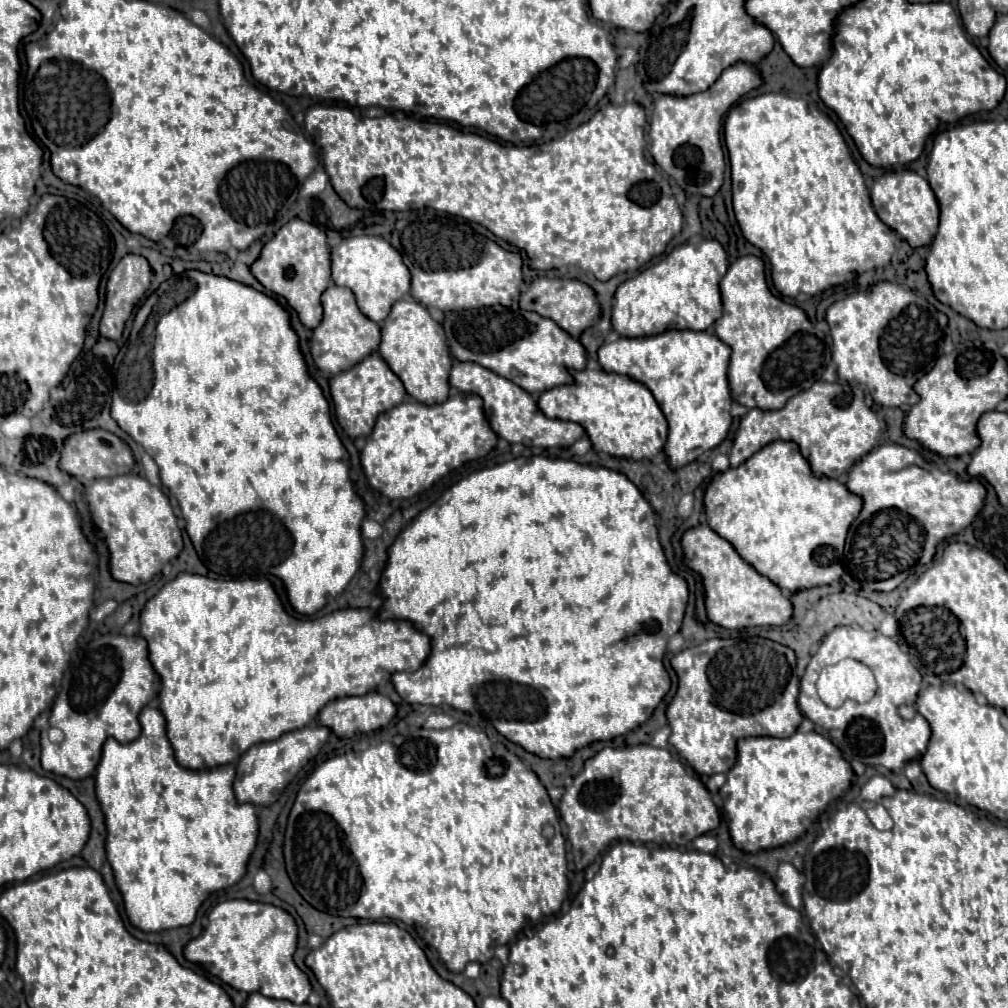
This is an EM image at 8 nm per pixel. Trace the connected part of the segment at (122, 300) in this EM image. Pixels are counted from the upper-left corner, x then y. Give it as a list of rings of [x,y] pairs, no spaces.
[[[127,254],[125,258],[121,258],[121,262],[111,270],[109,280],[107,280],[105,310],[103,310],[103,318],[101,318],[101,324],[99,324],[101,336],[105,336],[109,340],[119,340],[121,338],[125,322],[133,312],[133,306],[141,300],[141,296],[145,294],[149,284],[151,284],[151,268],[149,268],[149,262],[143,256]]]

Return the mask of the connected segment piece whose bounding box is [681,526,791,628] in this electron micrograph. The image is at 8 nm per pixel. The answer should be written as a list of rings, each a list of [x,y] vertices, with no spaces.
[[[709,526],[689,528],[681,538],[683,564],[703,578],[707,618],[721,628],[781,626],[791,618],[791,602],[765,576],[757,574],[735,548],[717,536]]]

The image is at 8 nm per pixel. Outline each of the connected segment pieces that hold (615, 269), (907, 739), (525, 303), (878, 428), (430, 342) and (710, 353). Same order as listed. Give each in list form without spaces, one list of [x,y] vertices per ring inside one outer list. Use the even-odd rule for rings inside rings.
[[[631,102],[631,104],[621,104],[621,106],[605,106],[601,108],[589,122],[577,126],[575,130],[567,132],[563,138],[557,138],[549,144],[543,146],[533,146],[533,148],[525,148],[525,146],[505,146],[499,144],[495,140],[483,138],[479,134],[465,134],[461,130],[451,128],[449,124],[441,124],[441,122],[431,122],[431,120],[413,120],[413,118],[403,118],[397,120],[395,116],[387,114],[381,118],[367,118],[367,116],[357,116],[349,110],[349,108],[339,106],[323,106],[315,105],[305,114],[304,130],[308,133],[315,133],[315,144],[321,150],[323,156],[323,166],[329,174],[329,180],[335,188],[335,192],[341,196],[341,200],[351,206],[351,208],[377,208],[377,210],[411,210],[411,208],[433,208],[439,212],[447,212],[453,216],[461,216],[465,220],[473,220],[481,226],[485,226],[487,230],[491,230],[497,238],[509,242],[511,246],[517,246],[519,250],[523,250],[527,254],[529,260],[529,268],[531,270],[553,270],[553,268],[561,268],[561,266],[579,266],[585,272],[591,272],[597,280],[607,282],[609,278],[613,278],[619,272],[627,272],[627,270],[639,270],[641,266],[645,266],[653,256],[659,256],[661,252],[665,252],[665,246],[669,244],[669,240],[681,232],[681,224],[683,224],[683,214],[677,206],[677,200],[673,198],[671,186],[669,186],[669,176],[665,172],[661,172],[655,164],[649,164],[645,160],[645,138],[643,138],[643,126],[645,126],[645,112],[639,104]]]
[[[837,626],[823,638],[817,654],[811,658],[799,682],[797,704],[805,718],[809,718],[819,730],[831,734],[833,744],[843,752],[845,758],[857,758],[865,766],[885,766],[891,772],[901,772],[907,762],[923,756],[931,736],[929,722],[921,714],[915,714],[911,720],[905,720],[899,714],[901,706],[915,704],[919,688],[921,674],[897,642],[879,634],[877,630],[867,632],[863,628]],[[845,658],[853,658],[873,670],[877,680],[877,692],[865,704],[845,702],[841,708],[829,708],[819,698],[815,684],[825,666],[833,666]]]
[[[537,278],[535,282],[529,284],[529,288],[521,294],[519,298],[519,308],[521,310],[531,310],[537,312],[543,318],[551,318],[559,328],[569,332],[569,336],[579,338],[585,328],[589,328],[595,318],[599,318],[599,304],[595,298],[595,292],[579,282],[579,280],[569,280],[569,278]]]
[[[815,382],[809,390],[793,396],[781,410],[749,410],[737,428],[733,448],[729,454],[731,468],[743,464],[749,456],[761,450],[765,444],[775,440],[795,442],[803,458],[811,464],[811,472],[823,478],[843,476],[863,454],[883,442],[885,422],[875,416],[875,412],[865,404],[863,390],[839,382]]]
[[[415,300],[395,302],[389,316],[381,324],[381,344],[377,352],[389,364],[389,368],[403,380],[405,392],[417,402],[431,406],[447,400],[451,354],[441,324],[429,316],[425,306],[417,304]]]
[[[667,330],[651,338],[617,338],[611,344],[603,344],[599,348],[599,364],[605,372],[629,376],[651,390],[669,424],[663,446],[669,468],[683,468],[697,460],[705,450],[719,446],[729,432],[729,354],[729,346],[715,334]]]

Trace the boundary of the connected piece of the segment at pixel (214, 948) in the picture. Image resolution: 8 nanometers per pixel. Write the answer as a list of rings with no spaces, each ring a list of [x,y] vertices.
[[[225,900],[217,904],[209,916],[209,926],[191,940],[183,948],[183,956],[189,962],[203,964],[205,970],[213,976],[217,976],[221,982],[229,984],[235,990],[241,992],[259,992],[267,998],[275,1000],[289,1000],[293,1004],[303,1004],[307,996],[311,994],[311,984],[305,972],[301,972],[293,962],[293,952],[297,948],[297,924],[295,920],[281,908],[261,902],[249,902],[249,900]]]

